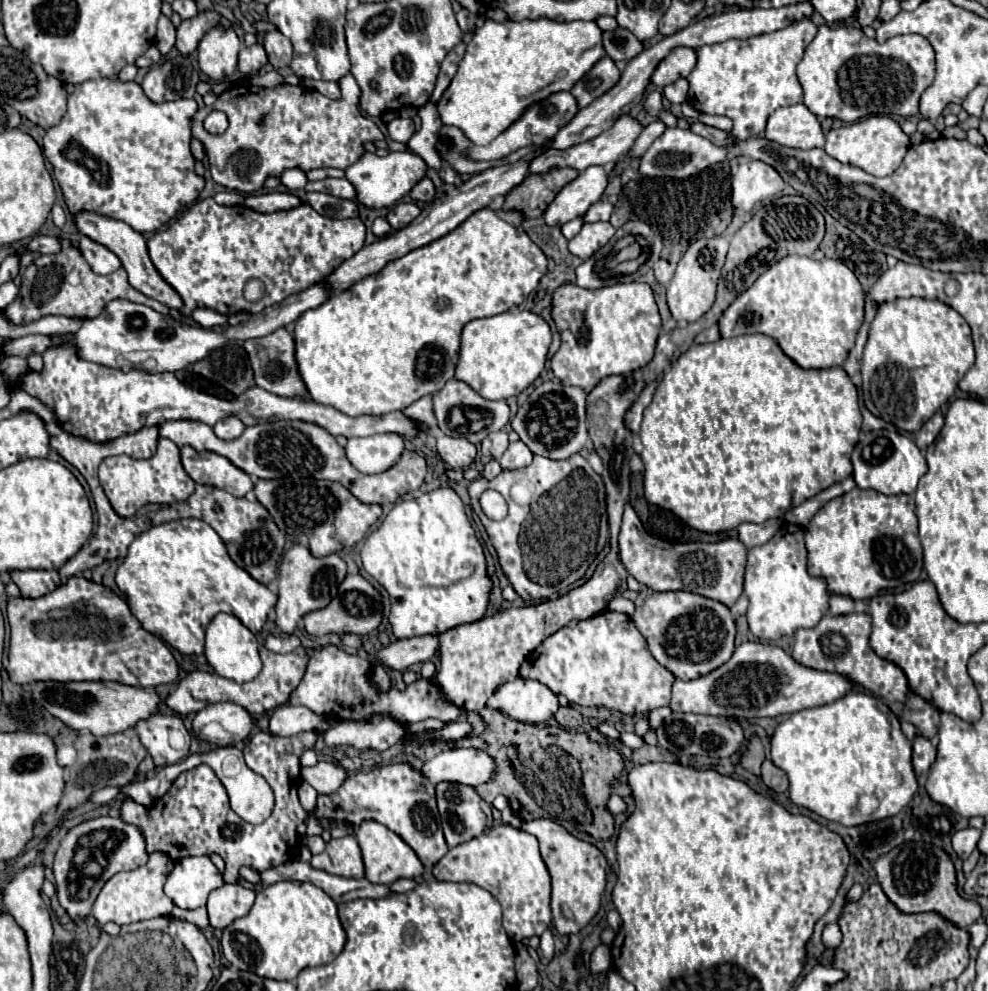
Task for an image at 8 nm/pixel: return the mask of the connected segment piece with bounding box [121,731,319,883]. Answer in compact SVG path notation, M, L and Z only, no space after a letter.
M307 731L297 733L291 737L281 737L275 733L255 733L245 743L245 763L251 771L259 773L267 779L269 787L275 793L275 809L273 813L259 825L251 825L243 821L233 809L229 807L229 799L225 793L223 783L213 773L209 765L197 765L189 771L183 771L171 789L151 807L137 805L131 799L125 799L121 805L121 819L139 827L145 837L147 853L159 851L165 853L171 861L189 857L189 855L211 855L217 853L225 861L223 881L225 883L239 883L241 867L251 867L255 871L267 871L285 863L287 859L295 859L299 851L297 841L297 825L307 819L307 811L301 807L297 799L299 789L299 759L307 749L313 749L317 743L319 733Z

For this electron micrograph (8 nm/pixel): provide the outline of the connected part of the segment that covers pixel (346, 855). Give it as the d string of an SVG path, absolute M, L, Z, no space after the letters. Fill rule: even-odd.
M353 835L331 839L323 853L313 855L311 865L315 869L323 869L327 873L341 875L341 877L355 877L355 879L363 877L361 849Z

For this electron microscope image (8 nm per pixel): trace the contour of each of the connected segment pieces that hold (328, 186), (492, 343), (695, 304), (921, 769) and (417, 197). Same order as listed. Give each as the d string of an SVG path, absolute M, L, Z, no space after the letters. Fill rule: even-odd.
M323 179L323 181L315 183L315 187L323 193L339 197L339 199L355 199L355 189L347 179Z
M509 309L505 313L473 319L463 327L459 363L455 379L465 381L481 397L487 399L509 399L525 391L543 371L549 345L551 345L549 323L527 309Z
M713 237L713 239L699 239L695 241L687 253L681 257L675 277L671 279L667 287L667 303L671 309L671 315L679 323L693 323L703 313L707 313L715 301L715 287L721 273L721 267L725 263L725 255L729 249L727 237Z
M917 735L913 739L913 767L915 767L915 773L921 775L921 773L927 773L931 763L935 761L935 755L937 755L937 749L931 745L929 739Z
M423 177L423 179L411 189L409 195L411 195L413 201L429 203L429 201L433 201L433 197L435 197L435 185L433 185L433 181L431 181L429 177Z

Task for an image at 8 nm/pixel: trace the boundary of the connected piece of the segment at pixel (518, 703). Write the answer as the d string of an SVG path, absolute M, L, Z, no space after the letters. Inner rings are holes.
M521 679L501 685L487 701L489 709L497 709L521 723L545 723L559 709L557 695L543 683Z

